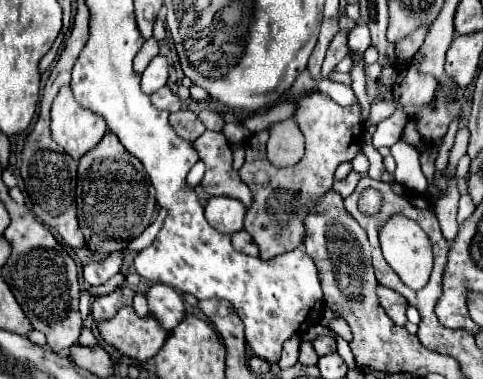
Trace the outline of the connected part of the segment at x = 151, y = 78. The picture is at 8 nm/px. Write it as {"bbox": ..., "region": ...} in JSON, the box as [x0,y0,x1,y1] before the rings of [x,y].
{"bbox":[141,54,169,94],"region":[[[159,54],[149,62],[145,72],[141,74],[141,88],[145,94],[153,94],[155,90],[167,84],[167,78],[169,78],[169,64],[167,58]]]}

